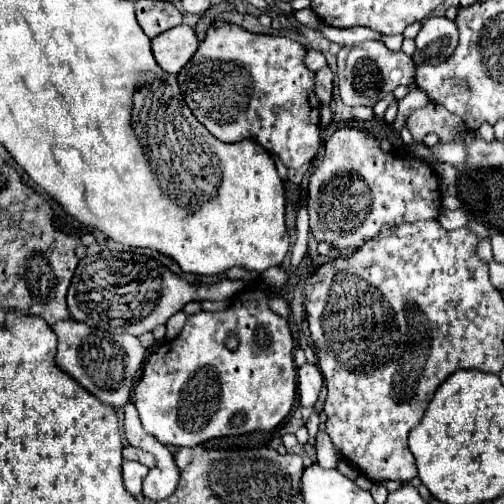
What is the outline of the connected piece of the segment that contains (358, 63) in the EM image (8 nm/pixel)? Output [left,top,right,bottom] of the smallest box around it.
[338,40,416,106]

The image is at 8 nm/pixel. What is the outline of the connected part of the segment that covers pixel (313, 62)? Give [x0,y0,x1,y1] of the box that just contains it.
[304,50,326,72]

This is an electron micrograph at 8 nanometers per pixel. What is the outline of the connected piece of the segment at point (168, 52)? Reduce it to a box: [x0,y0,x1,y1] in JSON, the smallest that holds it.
[152,24,198,74]

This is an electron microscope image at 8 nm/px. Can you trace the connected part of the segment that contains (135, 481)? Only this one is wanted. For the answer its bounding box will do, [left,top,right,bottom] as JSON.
[122,460,148,496]

